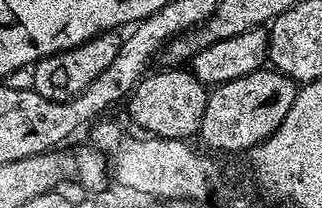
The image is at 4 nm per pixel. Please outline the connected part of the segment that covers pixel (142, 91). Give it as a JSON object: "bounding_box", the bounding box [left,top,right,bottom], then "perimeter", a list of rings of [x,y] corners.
{"bounding_box":[130,69,208,140],"perimeter":[[[188,69],[157,70],[143,75],[130,92],[131,121],[139,127],[139,132],[155,139],[189,140],[190,135],[197,136],[200,121],[204,119],[204,105],[208,105],[207,84],[201,83]]]}

